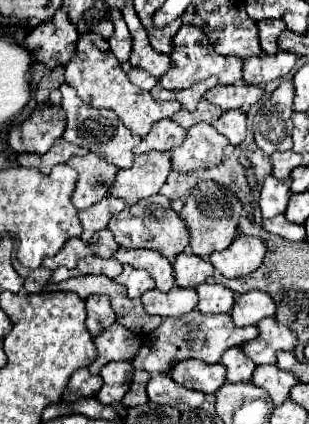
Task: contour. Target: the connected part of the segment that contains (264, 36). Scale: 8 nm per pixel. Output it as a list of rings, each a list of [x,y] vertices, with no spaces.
[[[259,21],[259,41],[261,41],[261,49],[267,53],[267,55],[275,55],[279,49],[277,49],[277,37],[279,33],[285,29],[285,23],[283,21]]]

